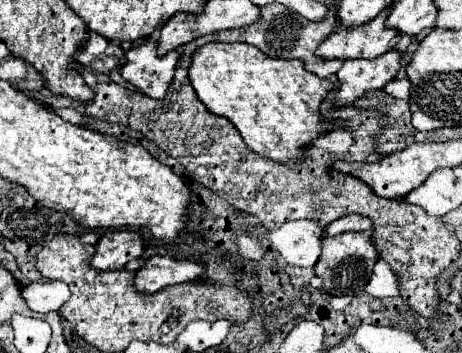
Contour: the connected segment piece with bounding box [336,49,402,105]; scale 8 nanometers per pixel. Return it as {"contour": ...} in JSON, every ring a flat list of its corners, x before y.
{"contour":[[396,49,376,57,376,59,348,59,336,73,340,81,340,91,336,95,336,105,350,105,370,89,382,89,392,81,400,69,402,55]]}

